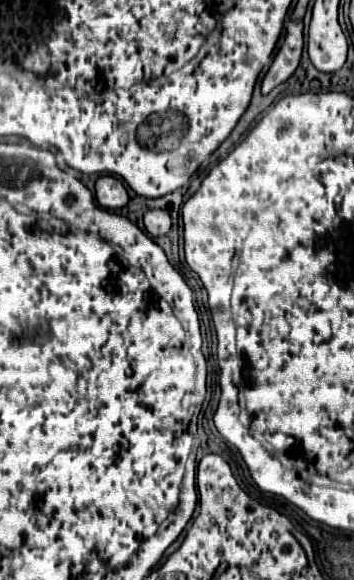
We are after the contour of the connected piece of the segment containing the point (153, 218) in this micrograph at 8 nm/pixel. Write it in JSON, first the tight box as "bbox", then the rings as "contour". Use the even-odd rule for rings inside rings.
{"bbox":[143,210,172,237],"contour":[[[148,210],[143,215],[143,223],[146,233],[152,237],[159,237],[168,234],[172,220],[166,210]]]}

